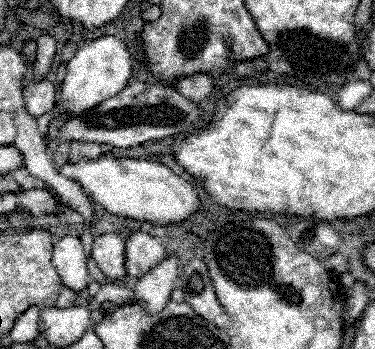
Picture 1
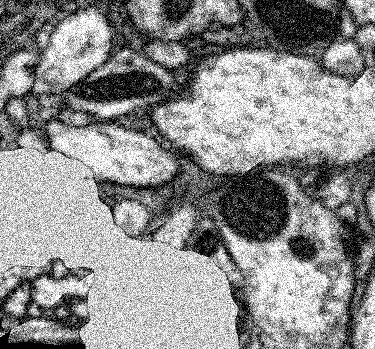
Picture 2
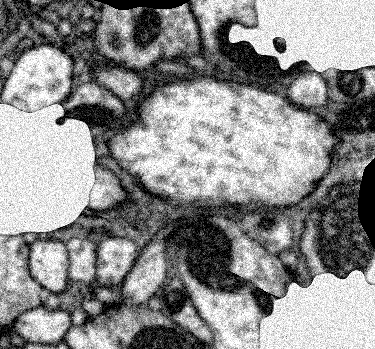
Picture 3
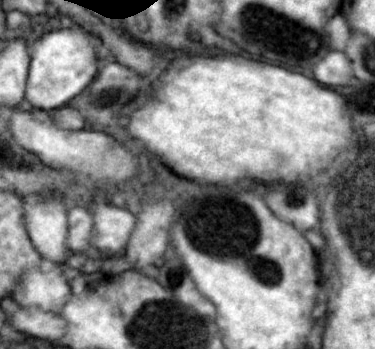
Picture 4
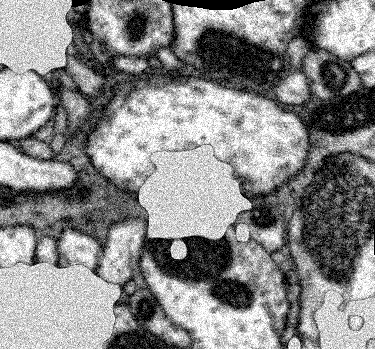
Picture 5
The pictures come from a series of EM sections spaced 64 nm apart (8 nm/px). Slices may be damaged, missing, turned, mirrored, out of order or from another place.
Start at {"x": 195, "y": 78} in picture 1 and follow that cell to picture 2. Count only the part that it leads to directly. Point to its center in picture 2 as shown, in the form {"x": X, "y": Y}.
{"x": 175, "y": 55}

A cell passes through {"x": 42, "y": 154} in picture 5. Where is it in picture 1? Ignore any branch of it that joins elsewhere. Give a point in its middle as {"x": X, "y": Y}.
{"x": 79, "y": 151}

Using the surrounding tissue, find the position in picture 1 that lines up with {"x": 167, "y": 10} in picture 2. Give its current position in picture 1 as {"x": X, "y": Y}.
{"x": 184, "y": 40}

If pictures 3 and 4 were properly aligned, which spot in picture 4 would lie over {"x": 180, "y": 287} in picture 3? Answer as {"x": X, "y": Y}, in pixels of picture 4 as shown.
{"x": 181, "y": 259}

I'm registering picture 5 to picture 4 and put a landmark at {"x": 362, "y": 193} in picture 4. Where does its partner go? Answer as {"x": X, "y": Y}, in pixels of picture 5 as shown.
{"x": 330, "y": 213}

